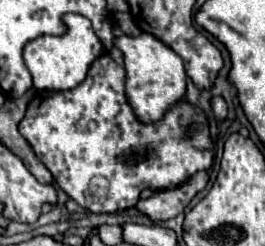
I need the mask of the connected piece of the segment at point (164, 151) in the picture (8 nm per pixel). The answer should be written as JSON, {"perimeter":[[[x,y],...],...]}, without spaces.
{"perimeter":[[[118,48],[100,56],[86,80],[72,90],[42,90],[30,100],[24,120],[20,122],[20,134],[32,146],[36,158],[50,170],[56,184],[82,208],[94,214],[114,214],[126,208],[134,208],[140,200],[140,192],[146,188],[166,190],[176,188],[188,176],[198,170],[210,170],[214,162],[214,142],[210,136],[210,120],[198,106],[180,100],[170,106],[156,122],[140,122],[126,98],[126,68],[124,56]]]}

